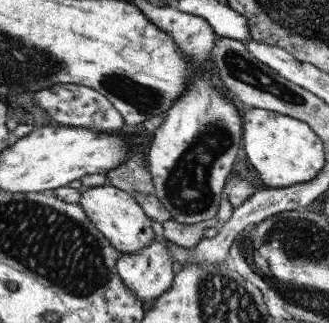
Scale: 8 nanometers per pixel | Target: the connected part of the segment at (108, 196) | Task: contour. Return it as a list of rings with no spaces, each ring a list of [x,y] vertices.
[[[110,183],[96,187],[78,188],[77,205],[82,208],[86,218],[92,222],[94,228],[120,253],[134,255],[140,249],[146,249],[155,235],[152,232],[152,220],[148,218],[138,206],[134,197],[111,186]]]

